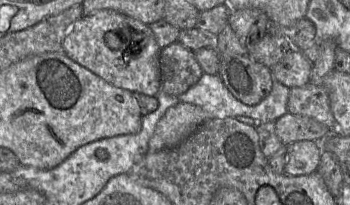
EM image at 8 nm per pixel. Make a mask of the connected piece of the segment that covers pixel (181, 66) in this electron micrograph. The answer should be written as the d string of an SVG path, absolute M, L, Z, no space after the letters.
M176 41L160 52L161 91L180 96L195 85L203 71L195 53Z

